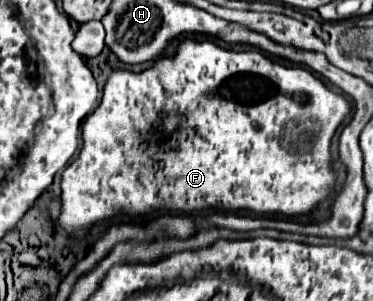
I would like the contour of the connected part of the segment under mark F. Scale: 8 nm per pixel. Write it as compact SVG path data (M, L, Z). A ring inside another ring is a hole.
M184 38L180 40L176 54L166 56L156 60L148 70L140 74L128 74L126 70L114 68L114 72L108 76L106 86L104 86L104 96L100 106L92 112L92 116L86 118L84 126L84 146L78 158L62 172L62 212L58 216L60 228L66 232L66 236L82 242L90 234L90 230L100 222L100 220L112 220L116 216L140 216L150 210L172 210L184 213L200 211L204 208L214 207L224 211L252 210L257 214L282 214L282 216L300 216L308 214L312 208L316 208L322 200L326 200L336 186L336 170L332 166L332 136L344 122L344 118L352 112L350 102L326 88L322 80L318 80L310 70L300 68L300 66L282 66L274 64L268 56L264 56L258 50L222 50L210 40L194 40L194 38ZM164 92L170 92L170 100L164 96ZM182 114L187 116L187 120L182 119ZM160 120L162 124L169 123L169 137L161 137L156 145L147 144L147 135L156 133L154 123Z

